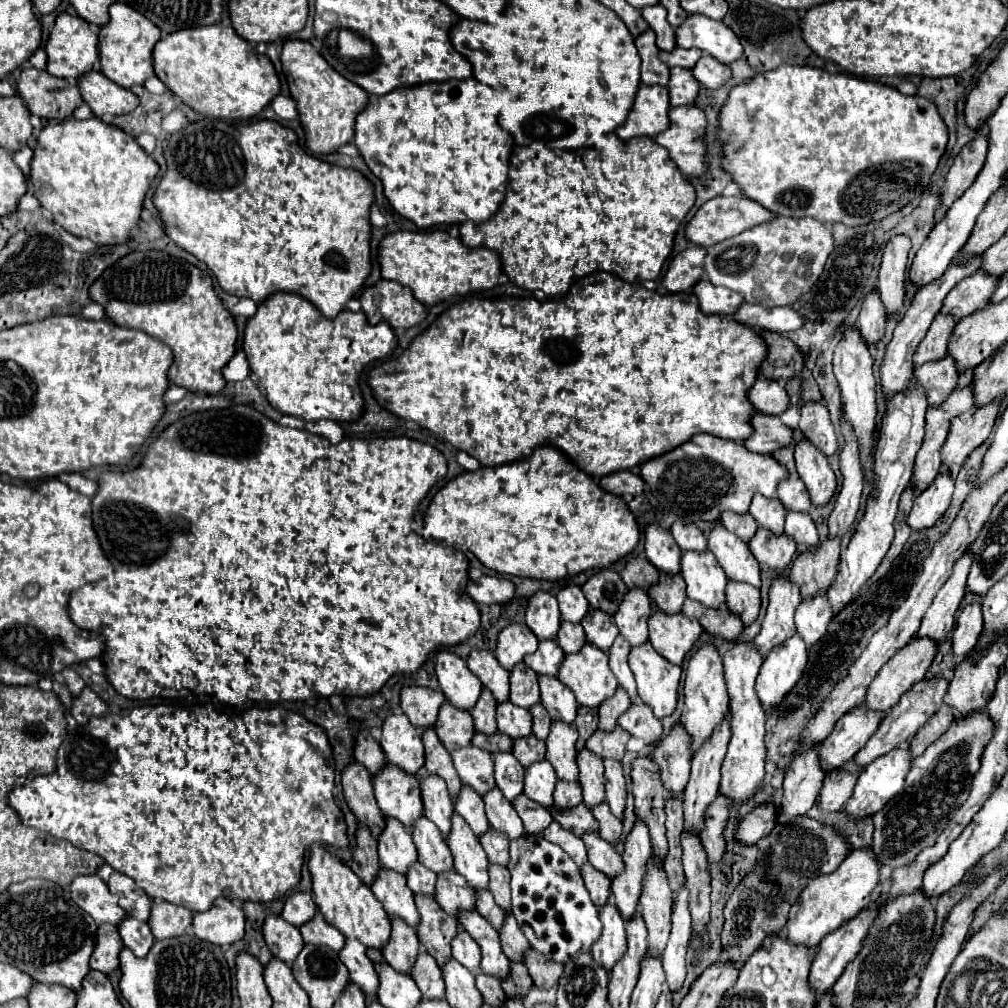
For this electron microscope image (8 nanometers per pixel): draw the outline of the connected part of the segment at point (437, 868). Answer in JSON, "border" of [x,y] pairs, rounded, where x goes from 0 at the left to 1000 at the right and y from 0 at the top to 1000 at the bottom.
{"border":[[[415,811],[415,814],[411,814],[409,818],[409,832],[415,842],[415,854],[421,860],[425,860],[431,866],[440,866],[450,862],[448,846],[438,826],[435,826],[429,814],[423,814],[423,811]]]}

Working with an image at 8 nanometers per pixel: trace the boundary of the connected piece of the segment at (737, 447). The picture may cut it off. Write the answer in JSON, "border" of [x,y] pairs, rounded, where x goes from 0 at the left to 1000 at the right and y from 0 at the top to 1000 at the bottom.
{"border":[[[694,430],[665,449],[637,459],[635,473],[661,507],[671,509],[679,519],[690,519],[692,515],[710,517],[720,505],[740,509],[750,487],[770,493],[770,481],[782,473],[782,467],[764,451],[746,449],[732,438]]]}

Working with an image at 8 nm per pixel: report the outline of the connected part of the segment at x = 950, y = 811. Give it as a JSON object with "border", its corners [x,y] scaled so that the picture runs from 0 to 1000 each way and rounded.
{"border":[[[976,705],[962,707],[960,711],[948,713],[931,735],[927,735],[913,751],[907,753],[907,759],[899,769],[895,787],[891,787],[891,791],[885,791],[879,801],[865,811],[865,844],[871,858],[881,858],[885,862],[901,858],[917,840],[927,838],[929,830],[940,818],[952,797],[958,795],[964,769],[972,761],[972,749],[980,739],[984,727],[986,719]]]}

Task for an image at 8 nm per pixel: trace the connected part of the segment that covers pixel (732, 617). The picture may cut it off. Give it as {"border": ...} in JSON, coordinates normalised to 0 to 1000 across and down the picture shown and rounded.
{"border":[[[681,594],[677,608],[685,614],[690,614],[704,630],[710,630],[716,634],[728,636],[738,624],[734,612],[730,608],[724,608],[720,600],[716,600],[716,604],[700,604],[700,600],[692,600],[690,596]]]}

